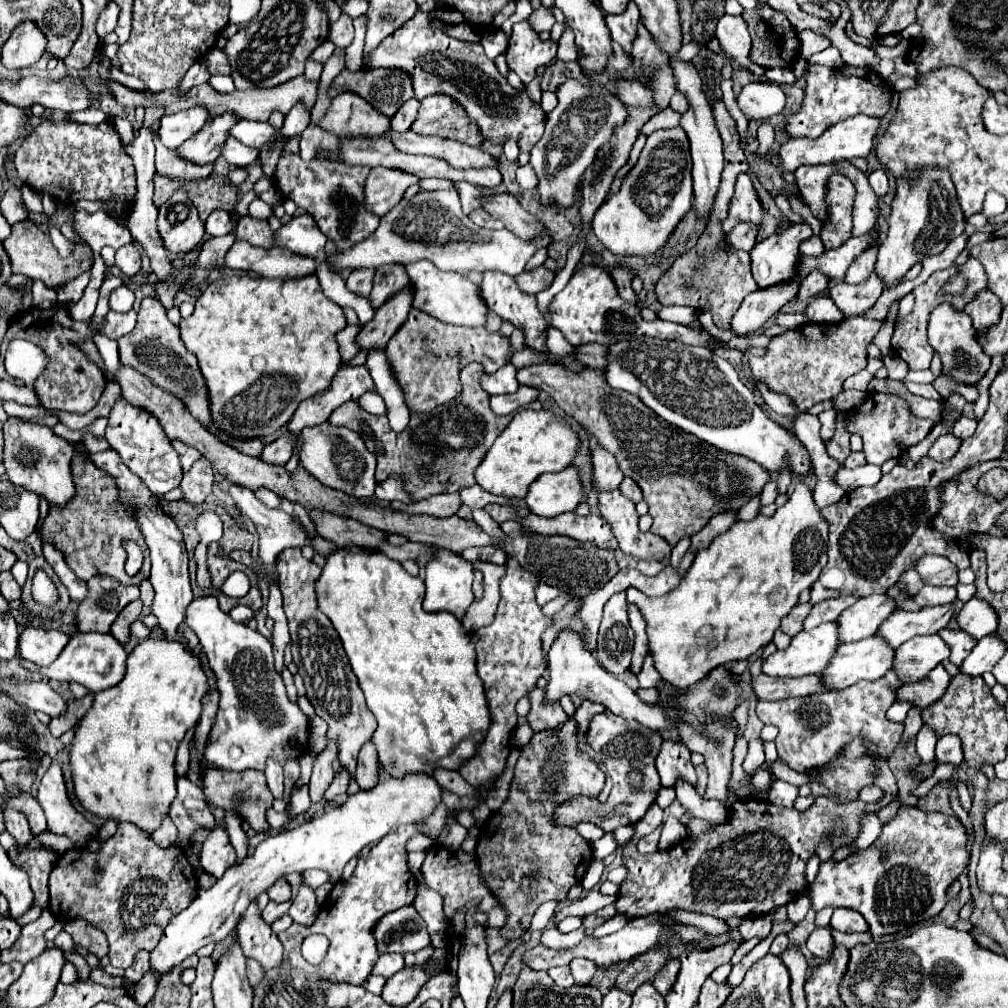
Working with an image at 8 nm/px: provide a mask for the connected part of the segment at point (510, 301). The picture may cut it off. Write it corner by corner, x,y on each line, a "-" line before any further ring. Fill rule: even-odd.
487,271
483,273
483,297
489,305
489,309
493,309
503,321
511,323
513,327
519,327
525,335
525,345
533,351
539,351
541,355
549,353
547,347
545,347
545,339
547,339
547,321
543,321
543,315
541,311
537,309
537,299
523,293
515,279
511,279
509,275
505,273
499,273
499,271

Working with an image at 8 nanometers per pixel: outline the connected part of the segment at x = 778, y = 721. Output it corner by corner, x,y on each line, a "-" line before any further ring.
887,675
879,681
853,683
843,691
825,691
797,699
783,701
759,701
757,717
763,723
775,725
779,735
775,739
779,757
795,771
807,771
835,759
839,751
855,735
863,733
865,739
873,741
879,747
881,755
891,755
901,741
903,723
893,723
885,717
885,711
895,703
895,691
899,689
897,675

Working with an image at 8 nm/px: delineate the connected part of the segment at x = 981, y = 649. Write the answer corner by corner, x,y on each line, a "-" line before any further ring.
987,635
969,653
969,657
961,663
959,671
969,677
979,677
985,671
991,671
993,665
1005,655
1007,645
999,639
999,635

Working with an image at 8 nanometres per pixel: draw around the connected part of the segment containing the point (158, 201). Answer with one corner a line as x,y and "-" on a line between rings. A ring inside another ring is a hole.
155,173
155,193
153,193
155,207
163,205
177,187
185,187
185,179
171,179
171,177

